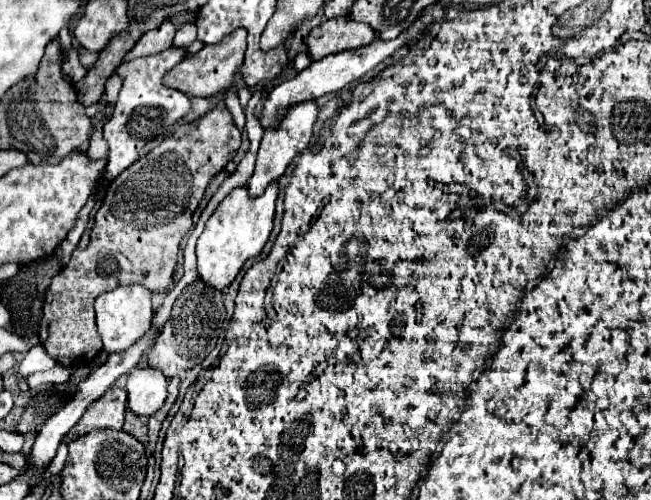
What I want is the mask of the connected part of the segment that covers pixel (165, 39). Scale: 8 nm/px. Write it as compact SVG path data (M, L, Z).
M164 20L158 28L146 32L146 34L134 44L134 48L124 56L124 62L130 62L130 60L134 60L134 58L142 58L142 56L152 56L152 54L164 52L166 48L172 46L174 34L176 34L174 24L172 24L170 20Z

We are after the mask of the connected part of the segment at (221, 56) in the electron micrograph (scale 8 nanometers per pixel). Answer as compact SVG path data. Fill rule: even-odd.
M236 28L232 34L228 34L220 44L208 44L200 52L186 58L182 64L178 64L174 70L168 72L164 84L180 90L188 96L216 96L220 92L226 92L232 88L234 78L244 64L246 54L246 28Z

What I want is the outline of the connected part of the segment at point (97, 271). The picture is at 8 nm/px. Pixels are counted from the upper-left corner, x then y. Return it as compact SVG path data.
M218 106L192 124L178 126L158 148L138 158L112 180L96 214L90 244L86 250L74 250L70 264L52 278L46 292L38 334L44 350L58 364L82 368L92 364L100 354L102 340L96 332L94 300L102 292L128 284L142 284L154 294L172 288L178 246L192 230L192 216L204 190L208 182L224 170L232 158L230 154L238 148L240 130L234 126L230 112Z

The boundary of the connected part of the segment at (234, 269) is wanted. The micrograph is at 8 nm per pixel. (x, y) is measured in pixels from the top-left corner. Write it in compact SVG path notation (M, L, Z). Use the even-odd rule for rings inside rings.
M274 180L262 196L252 198L248 194L248 186L234 188L212 212L208 218L202 236L196 244L196 256L198 256L198 272L200 280L206 284L222 290L230 286L230 282L240 272L242 264L248 258L256 258L262 248L266 246L272 226L274 226L274 212L276 212L276 198L278 198L278 180Z

